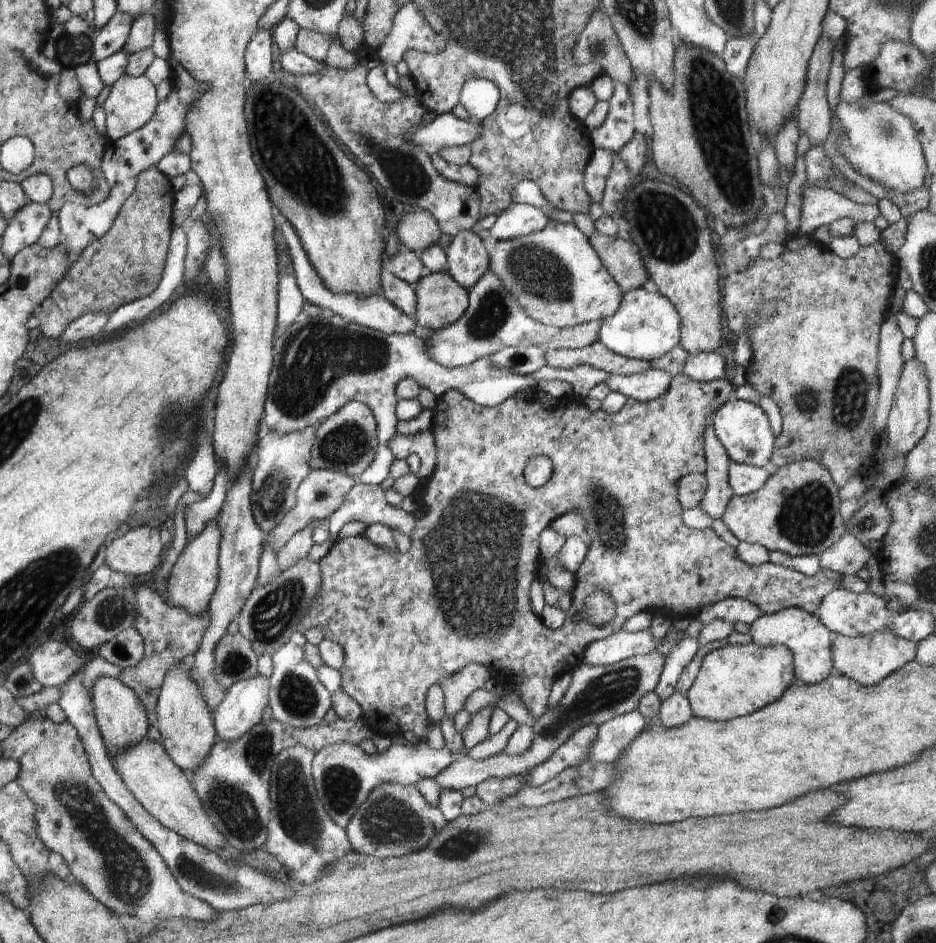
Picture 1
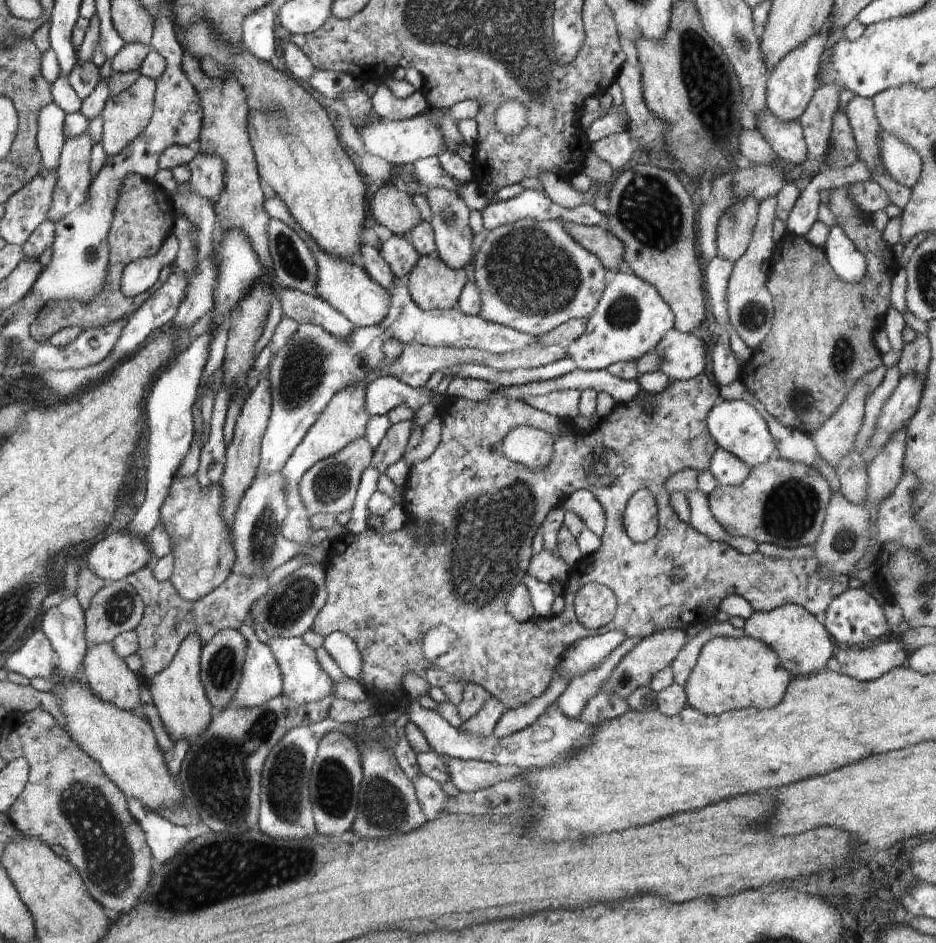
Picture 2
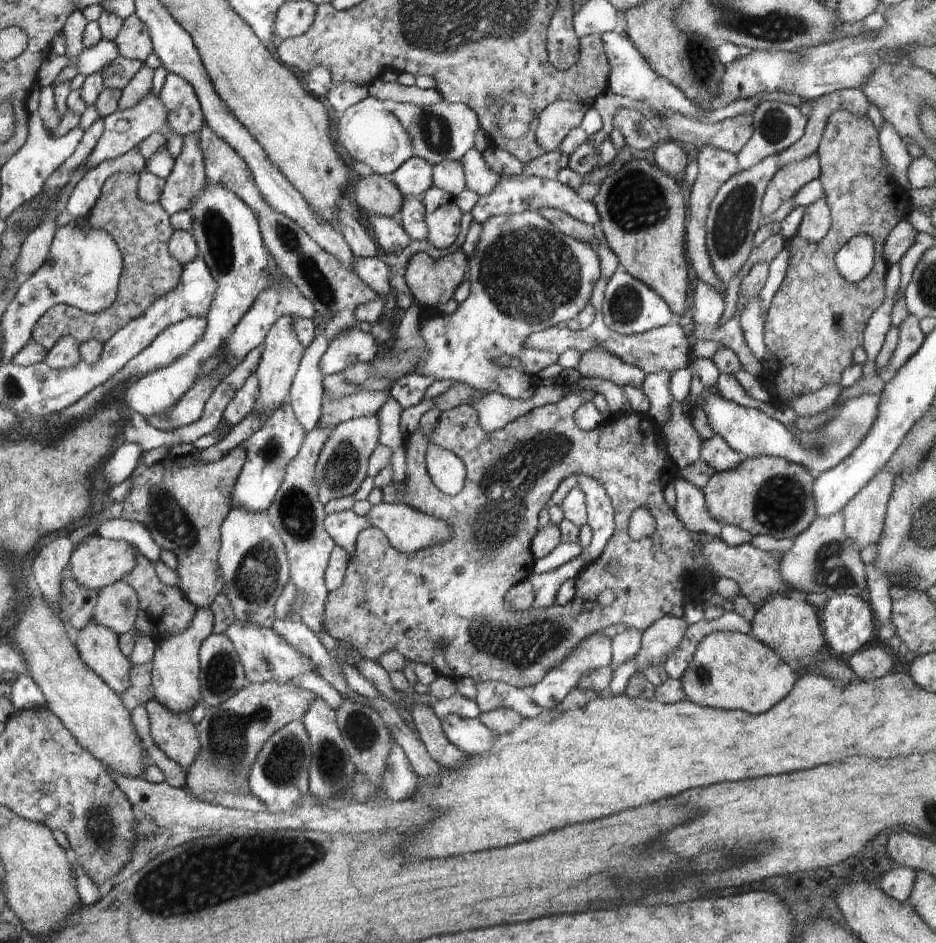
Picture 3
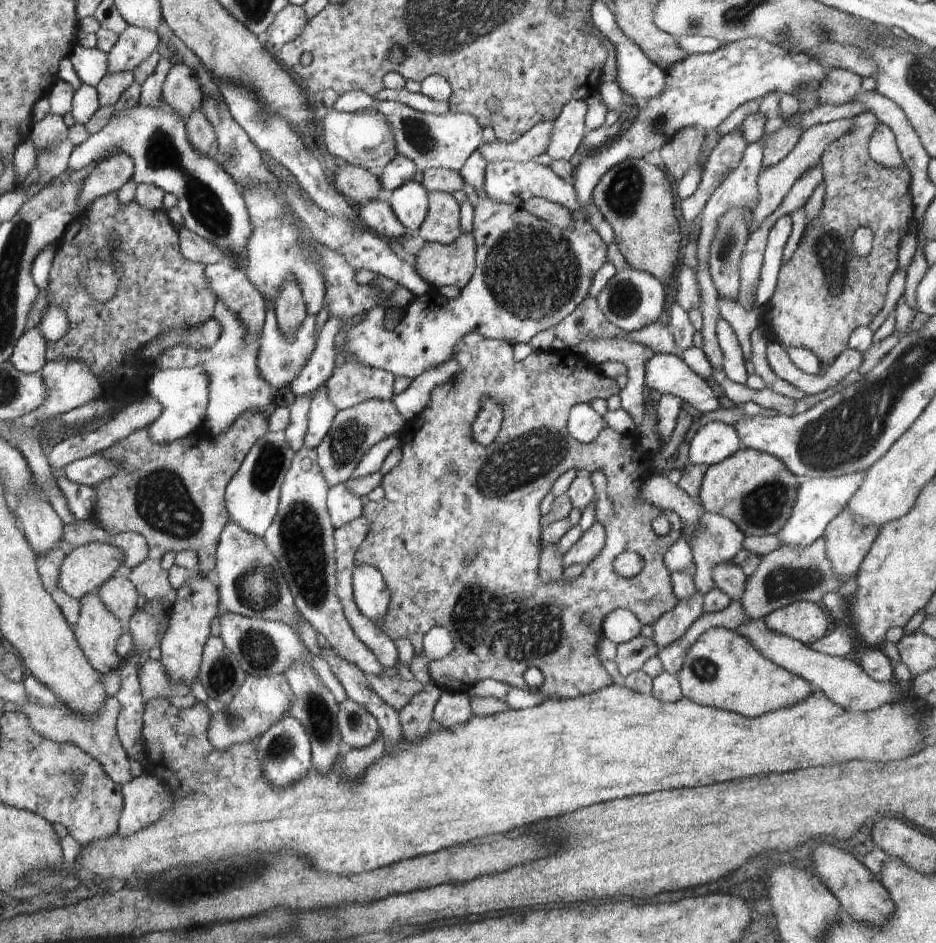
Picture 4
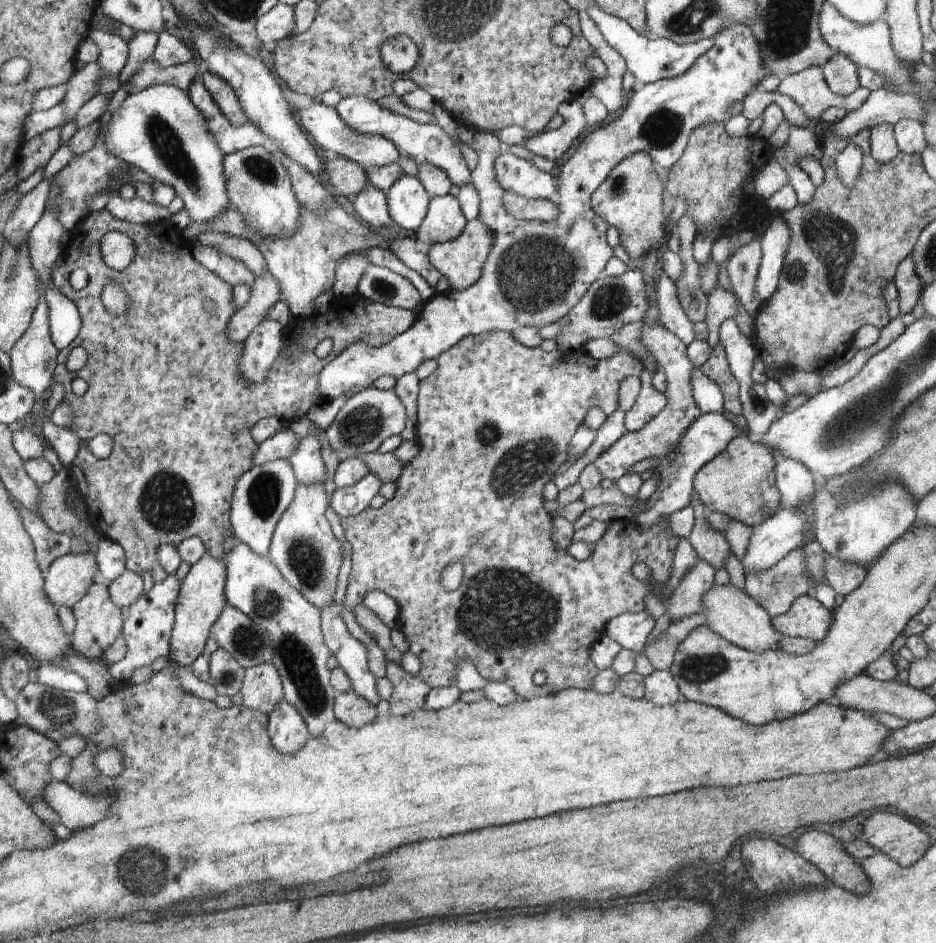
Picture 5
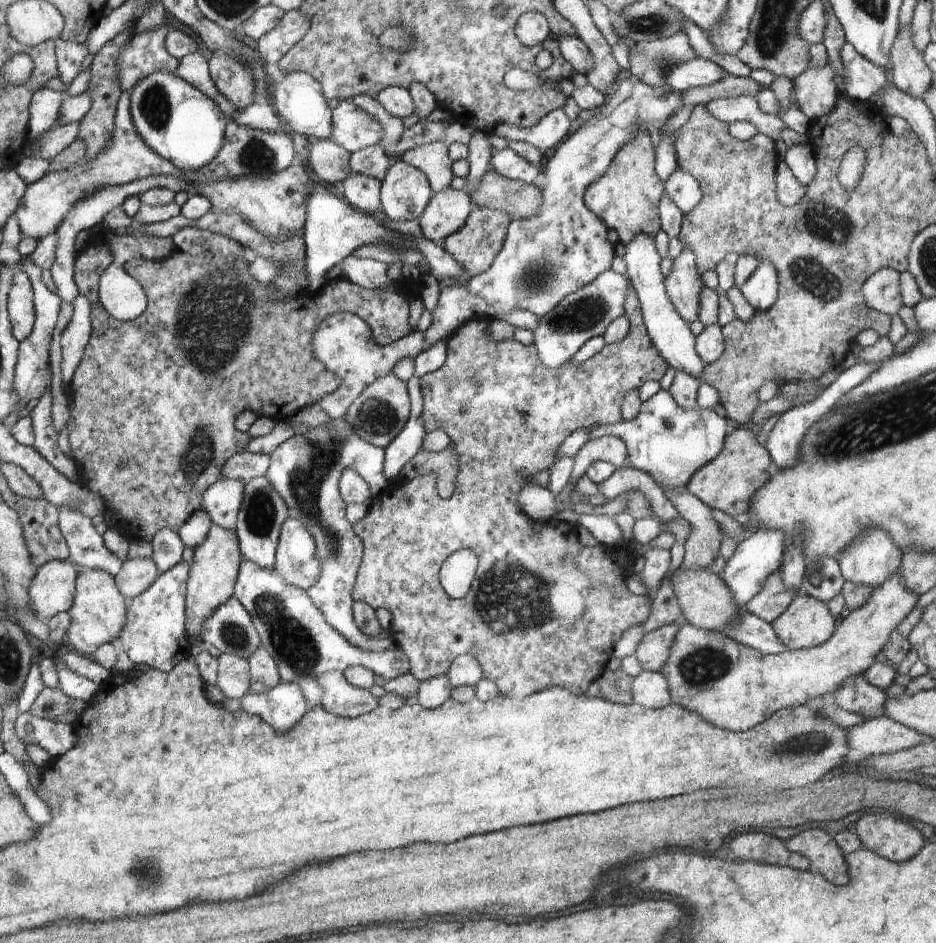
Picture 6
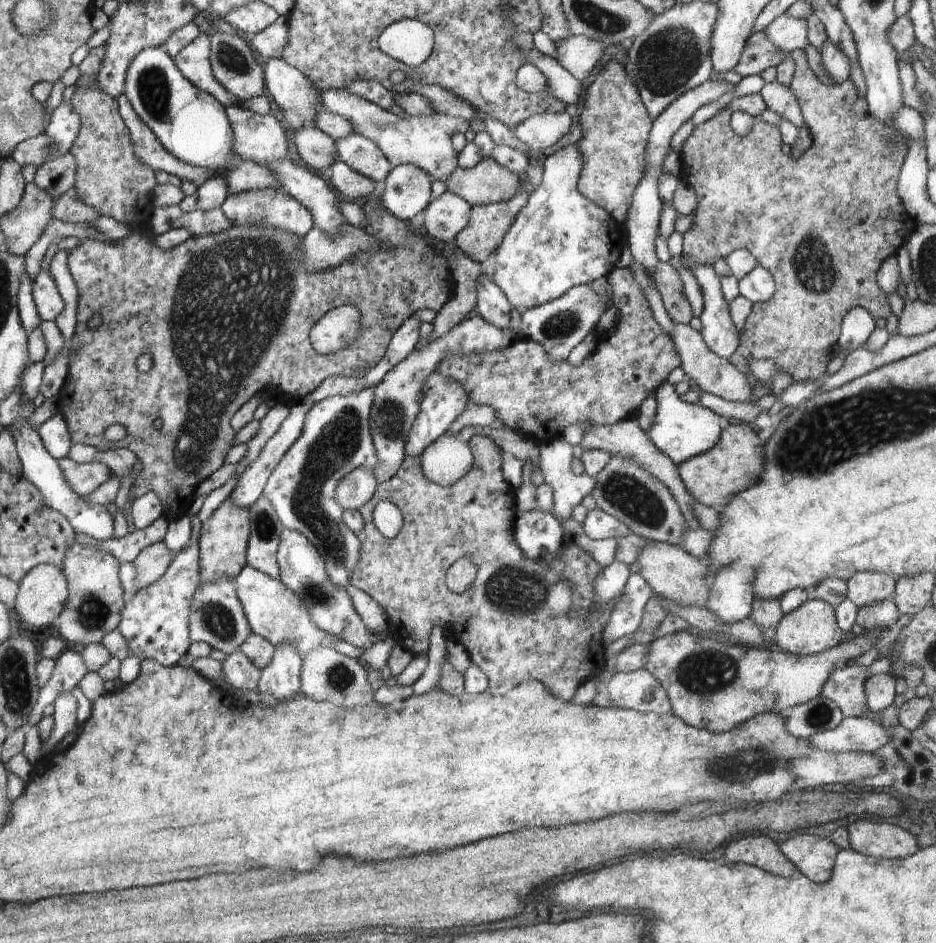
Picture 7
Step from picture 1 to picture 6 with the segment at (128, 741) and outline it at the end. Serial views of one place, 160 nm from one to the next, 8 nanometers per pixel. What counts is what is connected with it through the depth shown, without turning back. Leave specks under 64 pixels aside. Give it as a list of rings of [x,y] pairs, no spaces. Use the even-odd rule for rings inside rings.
[[[98,569],[79,572],[74,604],[68,610],[72,622],[65,642],[79,654],[92,656],[99,646],[119,638],[127,621],[128,601],[120,594],[111,574]]]

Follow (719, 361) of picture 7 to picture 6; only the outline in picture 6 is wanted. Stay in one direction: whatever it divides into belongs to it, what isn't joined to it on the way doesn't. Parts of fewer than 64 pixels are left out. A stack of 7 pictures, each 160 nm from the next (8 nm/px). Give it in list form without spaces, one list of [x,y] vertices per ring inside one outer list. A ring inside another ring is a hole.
[[[636,234],[626,248],[626,255],[623,257],[627,267],[627,278],[632,284],[638,301],[641,305],[644,327],[654,348],[668,365],[680,372],[692,374],[698,382],[702,383],[704,368],[708,366],[706,362],[700,360],[696,352],[696,336],[692,335],[689,325],[676,313],[674,306],[670,303],[665,290],[665,277],[661,272],[660,254],[656,251],[653,238],[646,234]]]

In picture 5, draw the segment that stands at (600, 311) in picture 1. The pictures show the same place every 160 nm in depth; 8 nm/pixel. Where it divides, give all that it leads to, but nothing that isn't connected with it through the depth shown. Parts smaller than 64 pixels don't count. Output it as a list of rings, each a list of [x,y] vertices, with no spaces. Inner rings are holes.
[[[737,24],[733,27],[729,27],[725,31],[722,31],[720,34],[717,34],[714,38],[714,46],[706,51],[702,56],[699,56],[696,59],[696,62],[688,68],[686,72],[683,72],[681,75],[669,78],[662,79],[653,83],[638,84],[627,97],[626,108],[616,120],[610,122],[610,124],[596,128],[594,132],[588,134],[584,141],[576,148],[576,152],[562,164],[559,168],[559,176],[557,178],[558,183],[558,194],[559,202],[557,205],[559,210],[559,216],[556,217],[552,222],[538,222],[538,221],[527,221],[524,219],[514,218],[510,213],[507,213],[507,210],[504,206],[502,200],[504,189],[500,186],[498,180],[495,177],[494,163],[497,159],[497,156],[502,154],[505,151],[505,146],[498,140],[494,133],[489,133],[488,131],[475,131],[473,136],[474,146],[477,152],[477,165],[476,168],[471,171],[471,182],[474,184],[474,188],[478,193],[480,198],[479,203],[479,212],[477,219],[480,219],[483,222],[483,225],[491,232],[492,237],[492,246],[490,252],[487,254],[487,259],[483,262],[482,272],[478,282],[475,282],[472,286],[469,286],[467,289],[461,291],[444,291],[443,293],[435,292],[434,296],[427,300],[425,303],[421,304],[421,311],[419,315],[415,317],[412,326],[406,330],[405,333],[400,333],[394,340],[387,342],[384,346],[371,346],[371,344],[366,339],[358,339],[355,343],[350,343],[344,350],[336,357],[333,358],[324,368],[320,371],[318,375],[317,392],[320,395],[328,398],[339,397],[341,394],[347,395],[352,393],[353,395],[367,389],[372,386],[380,376],[384,374],[390,374],[394,378],[405,375],[406,373],[414,373],[415,370],[420,366],[424,361],[436,359],[437,356],[440,356],[442,352],[448,350],[450,347],[453,347],[455,344],[458,344],[462,338],[470,335],[481,335],[482,333],[489,332],[500,332],[506,331],[508,333],[513,333],[516,329],[521,329],[522,327],[536,327],[540,328],[552,323],[558,323],[563,319],[569,312],[580,302],[580,299],[583,297],[583,294],[587,293],[587,290],[603,276],[603,272],[606,266],[606,263],[614,256],[613,248],[608,245],[606,241],[606,230],[609,226],[600,218],[591,207],[591,196],[592,193],[606,180],[606,177],[610,174],[610,171],[618,164],[621,163],[627,156],[630,156],[634,153],[643,152],[646,153],[654,162],[658,162],[662,168],[668,170],[672,165],[677,163],[677,160],[682,156],[683,150],[687,145],[687,140],[689,139],[689,134],[698,127],[704,126],[707,123],[722,123],[724,122],[731,111],[733,106],[743,100],[745,96],[748,96],[750,93],[753,93],[757,90],[758,83],[766,76],[769,75],[771,70],[765,67],[764,59],[762,58],[762,53],[759,53],[761,46],[758,46],[758,41],[754,38],[752,31],[746,26]]]

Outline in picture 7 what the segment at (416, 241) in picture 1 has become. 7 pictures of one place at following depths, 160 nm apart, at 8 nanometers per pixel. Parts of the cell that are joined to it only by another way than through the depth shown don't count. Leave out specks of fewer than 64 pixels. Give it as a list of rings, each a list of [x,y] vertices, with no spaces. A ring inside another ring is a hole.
[[[304,125],[294,134],[294,141],[298,154],[312,170],[326,171],[338,159],[335,140],[316,126]]]

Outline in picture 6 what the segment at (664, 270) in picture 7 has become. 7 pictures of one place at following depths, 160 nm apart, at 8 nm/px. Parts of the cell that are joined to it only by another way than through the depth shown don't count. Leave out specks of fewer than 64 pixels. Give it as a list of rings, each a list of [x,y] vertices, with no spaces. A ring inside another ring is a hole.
[[[683,248],[679,258],[673,261],[670,274],[665,277],[665,290],[676,313],[691,325],[698,320],[702,278],[696,270],[696,256],[690,248]]]

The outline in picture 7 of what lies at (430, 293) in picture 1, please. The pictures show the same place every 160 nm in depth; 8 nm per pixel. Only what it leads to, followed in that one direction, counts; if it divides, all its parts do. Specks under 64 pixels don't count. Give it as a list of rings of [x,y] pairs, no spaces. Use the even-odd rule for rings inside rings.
[[[520,175],[519,179],[521,180],[521,189],[514,198],[506,202],[472,207],[466,228],[456,235],[454,245],[475,263],[481,264],[484,260],[488,260],[488,256],[492,252],[496,252],[508,229],[512,226],[516,215],[526,206],[530,193],[526,190],[525,175]]]

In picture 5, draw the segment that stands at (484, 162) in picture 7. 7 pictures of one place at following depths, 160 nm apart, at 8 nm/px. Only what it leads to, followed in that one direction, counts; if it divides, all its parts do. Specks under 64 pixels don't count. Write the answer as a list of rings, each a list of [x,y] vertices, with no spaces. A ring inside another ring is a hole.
[[[504,191],[502,200],[507,213],[514,218],[547,223],[560,215],[557,205],[548,199],[529,199],[510,191]]]

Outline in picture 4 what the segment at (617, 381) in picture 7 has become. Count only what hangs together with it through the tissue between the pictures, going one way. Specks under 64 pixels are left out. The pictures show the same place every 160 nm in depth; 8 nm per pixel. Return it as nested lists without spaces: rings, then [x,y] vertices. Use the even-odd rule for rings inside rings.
[[[468,333],[462,337],[455,346],[455,358],[458,361],[461,371],[451,379],[448,383],[436,387],[431,392],[431,400],[428,406],[419,414],[407,420],[405,425],[401,428],[401,451],[402,460],[388,473],[383,476],[381,486],[384,488],[385,496],[380,501],[369,501],[363,508],[363,514],[369,522],[369,531],[364,542],[355,554],[356,564],[369,564],[374,566],[376,570],[380,570],[383,580],[390,591],[390,602],[388,603],[388,612],[384,615],[381,621],[376,621],[374,624],[385,634],[390,636],[390,640],[398,640],[398,638],[406,637],[412,643],[415,656],[424,653],[424,638],[425,634],[432,627],[444,627],[450,631],[454,641],[454,650],[450,652],[446,658],[439,661],[428,661],[427,667],[431,676],[431,680],[436,683],[443,691],[450,692],[468,692],[478,681],[484,679],[494,679],[509,687],[516,687],[517,689],[531,690],[532,687],[526,683],[524,679],[524,672],[528,668],[538,668],[544,676],[544,682],[538,691],[542,691],[549,698],[560,699],[575,699],[590,693],[596,692],[601,688],[612,685],[612,677],[606,671],[605,667],[599,661],[596,654],[596,644],[600,637],[604,636],[602,623],[608,613],[616,610],[626,610],[630,612],[631,618],[638,620],[642,625],[653,627],[657,620],[678,604],[678,598],[673,591],[671,583],[671,572],[664,564],[664,557],[668,549],[682,536],[682,524],[680,517],[671,510],[664,511],[644,499],[641,499],[641,488],[645,482],[657,470],[654,463],[654,455],[652,447],[640,447],[638,431],[635,428],[634,434],[631,436],[622,435],[620,432],[606,426],[600,430],[600,434],[592,440],[592,442],[578,442],[568,432],[567,422],[569,419],[570,409],[580,403],[589,403],[594,399],[607,399],[609,396],[618,395],[619,389],[616,381],[604,375],[601,370],[593,365],[590,365],[578,355],[575,355],[568,349],[562,350],[548,350],[548,351],[532,351],[530,356],[523,359],[515,357],[514,347],[509,345],[509,342],[499,341],[496,339],[490,340],[478,333]],[[484,397],[496,397],[497,401],[505,408],[503,424],[501,432],[496,437],[494,442],[484,446],[473,438],[473,424],[478,414],[480,401]],[[568,470],[575,470],[577,472],[594,473],[600,471],[604,473],[608,486],[606,487],[607,495],[613,504],[613,519],[607,523],[605,528],[605,543],[604,548],[600,554],[596,556],[592,562],[589,562],[588,568],[583,570],[583,573],[574,581],[564,581],[560,579],[558,582],[544,585],[538,576],[540,555],[541,555],[541,512],[540,503],[542,499],[551,492],[554,481]],[[664,513],[667,516],[668,522],[671,524],[671,529],[665,536],[654,533],[652,529],[652,522]],[[468,550],[474,550],[474,558],[468,558]],[[632,551],[638,554],[643,561],[643,568],[636,576],[621,577],[616,575],[612,570],[612,563],[615,556],[621,552]],[[464,562],[464,564],[462,564]],[[468,562],[468,564],[466,564]],[[484,608],[484,610],[482,610]]]

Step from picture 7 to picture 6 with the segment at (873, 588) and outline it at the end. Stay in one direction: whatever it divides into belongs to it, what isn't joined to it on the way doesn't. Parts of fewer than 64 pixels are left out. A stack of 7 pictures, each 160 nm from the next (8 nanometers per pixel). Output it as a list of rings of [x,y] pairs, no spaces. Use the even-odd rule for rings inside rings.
[[[880,527],[862,529],[851,541],[847,551],[842,551],[837,560],[843,577],[857,585],[874,588],[882,584],[894,571],[900,567],[903,552],[894,539]]]

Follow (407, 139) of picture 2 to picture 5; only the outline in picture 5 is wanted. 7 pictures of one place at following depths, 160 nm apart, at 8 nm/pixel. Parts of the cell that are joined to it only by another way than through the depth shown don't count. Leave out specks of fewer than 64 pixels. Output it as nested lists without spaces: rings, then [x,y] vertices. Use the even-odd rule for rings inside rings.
[[[316,102],[312,106],[308,104],[306,106],[309,107],[308,109],[304,109],[304,107],[301,106],[301,109],[296,109],[294,116],[296,116],[296,120],[298,120],[304,132],[312,134],[312,138],[316,141],[317,146],[324,149],[327,154],[334,154],[354,161],[365,171],[372,167],[381,167],[395,163],[400,158],[400,153],[392,141],[383,136],[355,131],[340,118],[335,108],[322,102]]]

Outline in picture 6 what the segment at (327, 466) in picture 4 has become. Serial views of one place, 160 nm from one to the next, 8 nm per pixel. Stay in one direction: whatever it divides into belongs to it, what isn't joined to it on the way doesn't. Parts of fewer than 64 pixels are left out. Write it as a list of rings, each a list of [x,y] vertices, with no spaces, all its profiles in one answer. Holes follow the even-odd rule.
[[[392,371],[378,378],[370,386],[366,386],[358,399],[354,400],[347,414],[348,420],[352,422],[352,428],[367,443],[386,450],[390,442],[400,434],[411,412],[410,394],[406,386],[408,384],[400,380]]]

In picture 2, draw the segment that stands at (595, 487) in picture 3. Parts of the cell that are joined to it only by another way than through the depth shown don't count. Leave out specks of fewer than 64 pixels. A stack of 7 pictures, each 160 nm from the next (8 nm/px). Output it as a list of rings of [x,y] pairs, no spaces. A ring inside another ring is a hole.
[[[587,490],[573,492],[562,504],[565,511],[572,510],[586,525],[586,529],[601,537],[606,526],[606,515],[603,506],[596,497]]]

